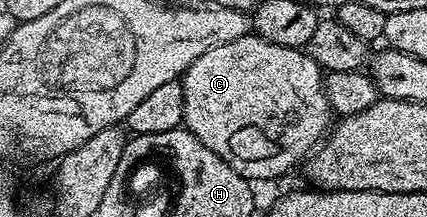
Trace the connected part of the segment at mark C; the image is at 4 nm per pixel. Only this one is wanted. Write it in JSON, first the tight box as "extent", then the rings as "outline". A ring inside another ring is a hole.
{"extent":[180,33,332,181],"outline":[[[258,33],[245,35],[236,41],[228,41],[228,45],[216,45],[212,49],[208,49],[208,53],[200,53],[200,57],[196,57],[196,61],[192,61],[192,65],[186,70],[186,74],[182,76],[180,82],[184,89],[184,117],[182,122],[186,130],[191,131],[200,141],[204,141],[204,145],[208,145],[208,149],[212,149],[212,153],[216,153],[216,157],[220,157],[220,161],[232,165],[232,169],[236,169],[236,173],[240,173],[240,177],[251,181],[278,179],[281,175],[288,174],[302,158],[303,162],[325,140],[332,127],[332,119],[330,123],[332,110],[326,96],[322,67],[316,65],[316,61],[312,61],[312,57],[306,54],[305,50],[273,44],[272,41],[262,38]]]}

